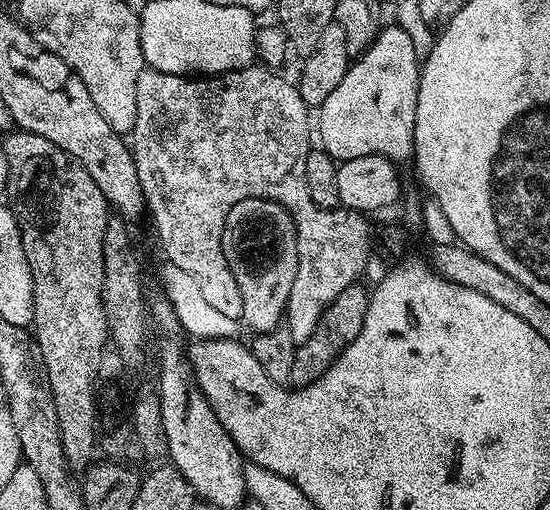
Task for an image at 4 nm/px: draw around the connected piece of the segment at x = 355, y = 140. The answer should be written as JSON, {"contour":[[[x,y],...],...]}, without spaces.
{"contour":[[[382,26],[375,41],[350,62],[343,81],[319,109],[320,150],[344,161],[360,155],[384,155],[386,160],[408,160],[413,154],[415,105],[419,101],[421,63],[411,37],[402,27]]]}

